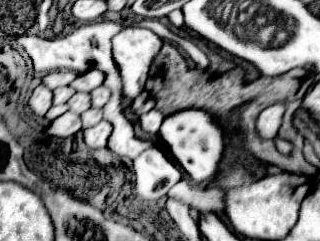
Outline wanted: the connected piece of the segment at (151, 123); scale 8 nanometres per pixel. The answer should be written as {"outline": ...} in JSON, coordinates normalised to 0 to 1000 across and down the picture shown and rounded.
{"outline":[[[478,448],[478,456],[453,465],[453,473],[441,473],[441,481],[434,481],[434,506],[441,506],[441,531],[447,531],[453,548],[466,548],[472,564],[484,564],[484,556],[497,548],[497,523],[503,523],[509,490],[516,490],[516,481],[509,481],[491,448]]]}

